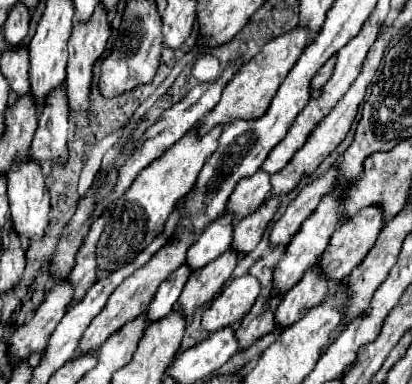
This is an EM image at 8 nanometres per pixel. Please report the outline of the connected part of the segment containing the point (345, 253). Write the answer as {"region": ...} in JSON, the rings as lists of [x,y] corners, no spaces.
{"region":[[[365,207],[357,213],[357,217],[353,219],[347,219],[333,235],[331,235],[331,241],[327,245],[327,249],[323,251],[321,259],[319,259],[319,267],[321,267],[321,273],[331,281],[343,281],[347,279],[349,271],[353,271],[353,267],[357,267],[365,255],[369,253],[369,249],[373,247],[377,235],[381,233],[383,229],[383,217],[381,217],[381,209],[379,207]]]}

